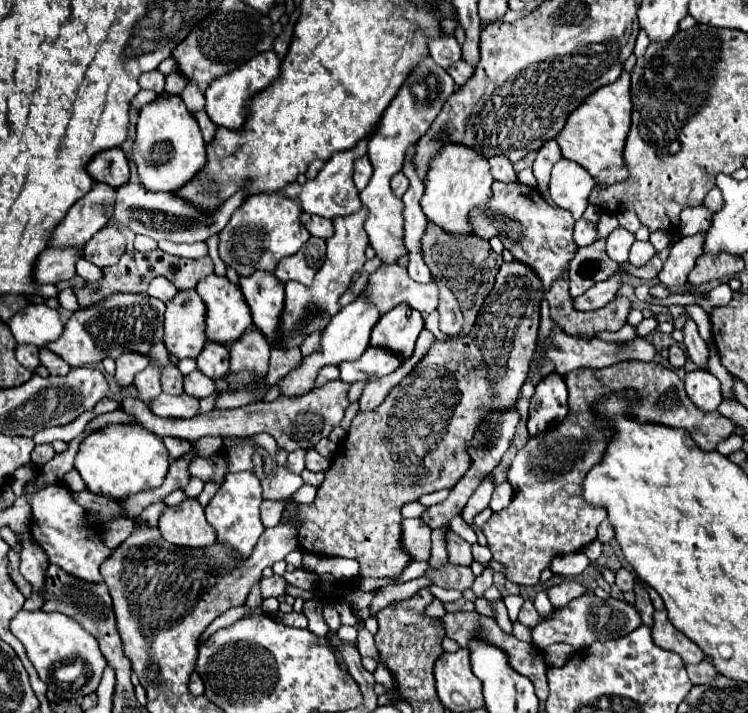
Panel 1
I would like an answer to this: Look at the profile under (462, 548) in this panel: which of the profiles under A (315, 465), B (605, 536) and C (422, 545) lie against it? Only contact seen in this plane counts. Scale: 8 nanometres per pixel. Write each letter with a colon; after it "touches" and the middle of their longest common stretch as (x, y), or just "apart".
A: apart
B: apart
C: apart

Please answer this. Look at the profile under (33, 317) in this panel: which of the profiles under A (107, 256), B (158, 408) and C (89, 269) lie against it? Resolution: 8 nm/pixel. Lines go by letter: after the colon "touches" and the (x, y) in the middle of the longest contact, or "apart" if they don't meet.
A: apart
B: apart
C: apart

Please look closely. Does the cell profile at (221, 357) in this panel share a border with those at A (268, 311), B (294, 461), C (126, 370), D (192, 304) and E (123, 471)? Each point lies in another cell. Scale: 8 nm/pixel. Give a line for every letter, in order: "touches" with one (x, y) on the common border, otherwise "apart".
A: apart
B: apart
C: apart
D: touches (201, 350)
E: apart

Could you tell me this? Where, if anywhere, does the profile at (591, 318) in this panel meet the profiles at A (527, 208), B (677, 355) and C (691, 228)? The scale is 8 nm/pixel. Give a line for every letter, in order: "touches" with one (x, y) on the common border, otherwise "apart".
A: touches (555, 282)
B: apart
C: apart

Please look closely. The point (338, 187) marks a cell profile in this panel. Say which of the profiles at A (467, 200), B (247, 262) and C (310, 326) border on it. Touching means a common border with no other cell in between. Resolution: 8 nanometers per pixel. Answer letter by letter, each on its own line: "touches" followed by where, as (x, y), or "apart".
A: apart
B: touches (292, 197)
C: touches (349, 214)

